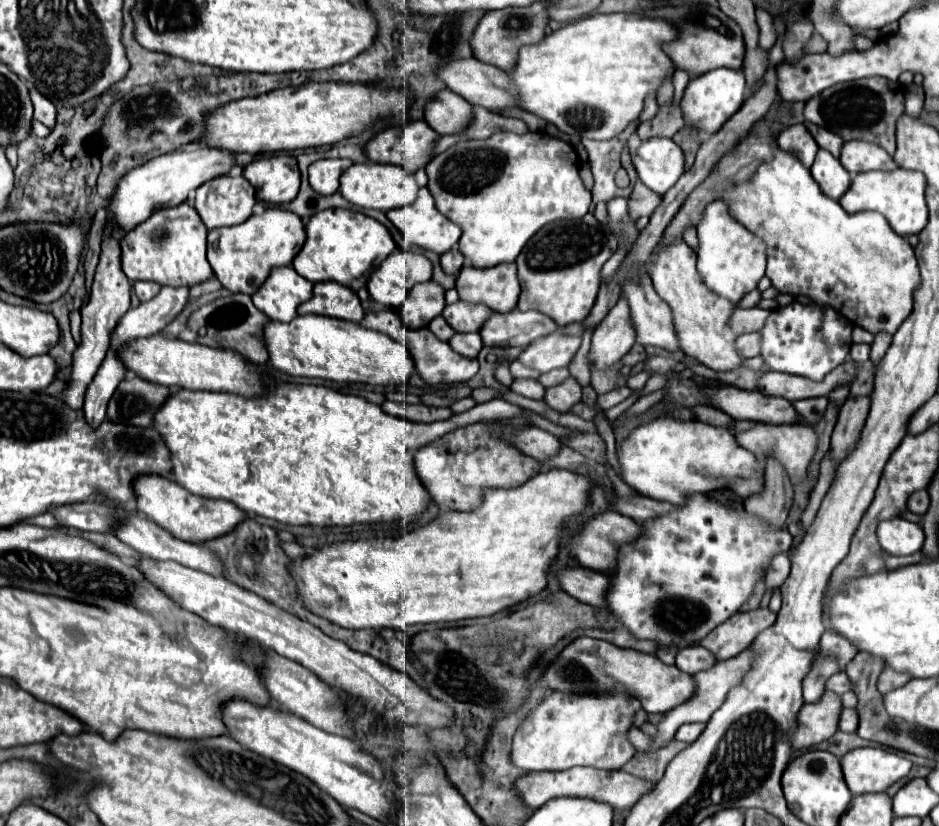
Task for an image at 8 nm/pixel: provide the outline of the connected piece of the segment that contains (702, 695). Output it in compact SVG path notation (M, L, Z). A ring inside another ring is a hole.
M744 650L740 652L740 656L734 656L732 660L724 660L724 662L718 662L716 666L712 666L710 670L704 670L704 672L698 672L694 678L696 678L696 694L684 702L682 706L676 706L674 710L666 712L662 722L658 724L658 736L654 738L654 746L652 750L658 750L662 746L666 746L670 740L674 740L674 734L676 730L684 724L684 722L708 722L710 716L724 704L728 692L732 690L732 686L740 684L740 680L746 676L748 668L752 666L752 652Z

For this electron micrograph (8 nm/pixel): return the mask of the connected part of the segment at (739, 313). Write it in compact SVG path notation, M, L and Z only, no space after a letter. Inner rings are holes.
M736 308L730 318L730 326L738 336L746 332L754 332L764 326L764 320L768 318L768 314L770 310L762 310L762 308L748 308L748 310Z

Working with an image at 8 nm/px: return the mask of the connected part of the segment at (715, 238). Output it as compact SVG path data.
M712 202L704 210L704 218L698 224L698 272L702 274L706 286L728 298L732 304L756 288L758 280L764 276L766 268L766 244L760 236L744 228L736 218L730 216L728 202Z

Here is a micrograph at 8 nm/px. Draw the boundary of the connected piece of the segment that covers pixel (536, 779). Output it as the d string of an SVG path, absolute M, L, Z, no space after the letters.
M580 766L564 770L564 772L530 772L514 784L514 788L520 792L524 802L534 810L540 808L544 802L558 798L558 796L582 796L582 798L608 802L614 808L632 808L644 794L648 794L652 790L652 786L654 786L654 782L636 778L636 776L622 772L622 770L610 772L610 770L580 768Z

